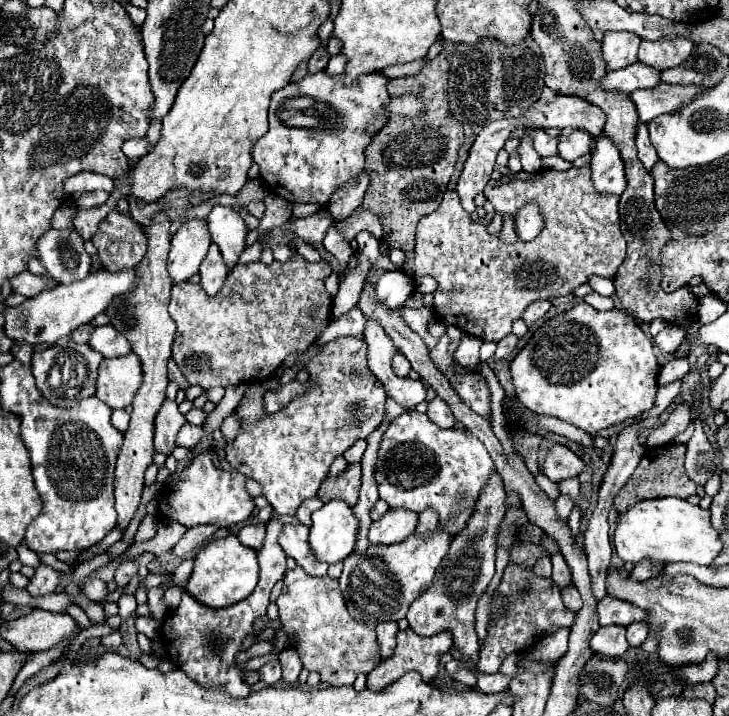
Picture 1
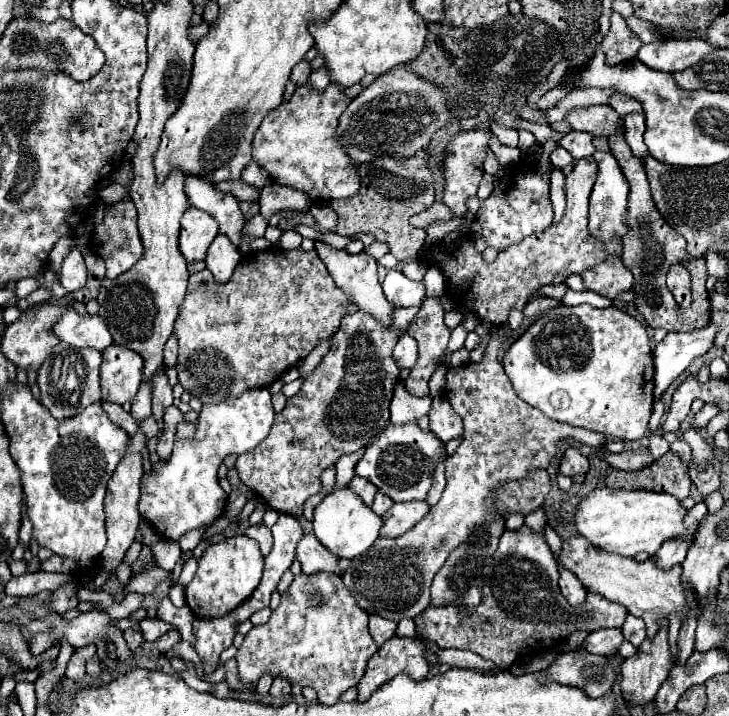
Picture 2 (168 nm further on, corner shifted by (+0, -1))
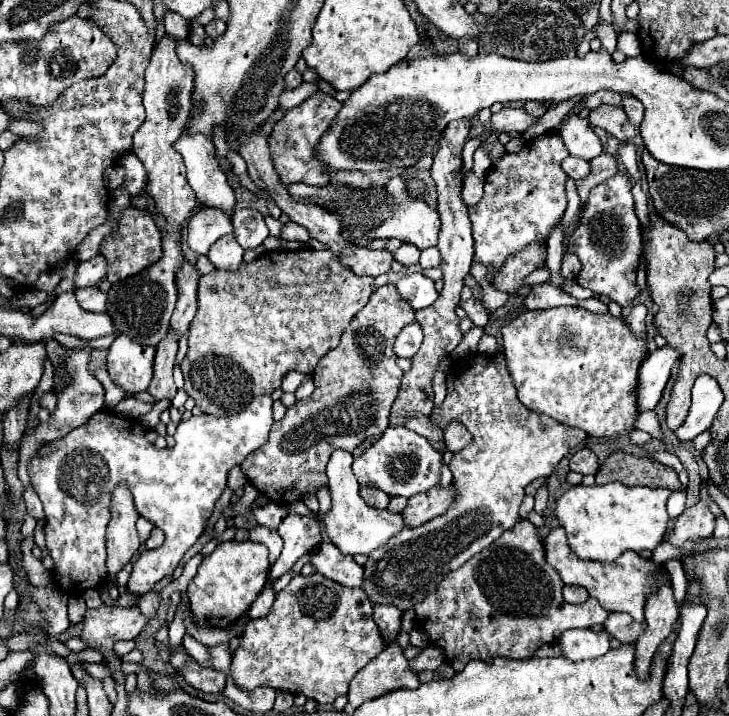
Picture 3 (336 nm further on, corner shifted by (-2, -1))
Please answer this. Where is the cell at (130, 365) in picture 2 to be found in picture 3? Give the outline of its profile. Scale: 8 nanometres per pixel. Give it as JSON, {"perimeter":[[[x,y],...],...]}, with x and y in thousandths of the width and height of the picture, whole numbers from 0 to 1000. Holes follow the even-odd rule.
{"perimeter":[[[160,468],[147,496],[147,518],[160,541],[166,541],[174,552],[185,552],[204,541],[210,499],[210,485],[193,485],[174,468]]]}

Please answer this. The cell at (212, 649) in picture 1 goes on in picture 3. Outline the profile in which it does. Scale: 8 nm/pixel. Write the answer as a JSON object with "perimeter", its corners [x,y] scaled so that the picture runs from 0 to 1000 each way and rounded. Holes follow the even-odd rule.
{"perimeter":[[[396,716],[380,736],[380,744],[388,753],[388,770],[369,795],[366,817],[374,817],[388,800],[394,800],[407,786],[413,775],[427,772],[429,764],[440,758],[440,733],[432,722]]]}

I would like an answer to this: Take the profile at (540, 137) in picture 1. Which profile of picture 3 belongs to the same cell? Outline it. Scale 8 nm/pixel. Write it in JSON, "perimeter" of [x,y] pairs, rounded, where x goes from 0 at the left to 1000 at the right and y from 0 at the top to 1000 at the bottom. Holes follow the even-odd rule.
{"perimeter":[[[778,219],[770,228],[770,233],[786,250],[800,250],[808,242],[808,228],[802,222],[791,222],[791,219]]]}

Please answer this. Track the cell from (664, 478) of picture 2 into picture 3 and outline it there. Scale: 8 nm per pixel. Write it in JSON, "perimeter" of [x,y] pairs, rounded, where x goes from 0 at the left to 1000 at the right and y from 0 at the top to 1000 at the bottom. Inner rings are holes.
{"perimeter":[[[841,633],[819,658],[816,672],[822,677],[849,672],[855,677],[885,677],[885,680],[912,680],[920,686],[937,686],[937,677],[926,655],[888,638],[868,638],[857,633]]]}

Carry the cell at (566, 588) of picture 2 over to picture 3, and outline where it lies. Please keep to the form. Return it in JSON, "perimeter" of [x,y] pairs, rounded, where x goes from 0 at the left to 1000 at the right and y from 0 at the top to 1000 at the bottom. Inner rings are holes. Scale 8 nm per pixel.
{"perimeter":[[[775,817],[772,820],[772,834],[778,842],[802,842],[808,828],[802,825],[802,820],[786,820],[786,817]]]}

